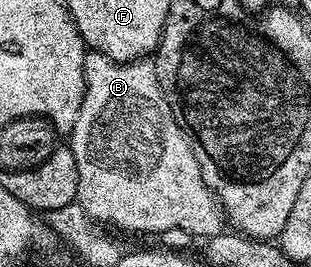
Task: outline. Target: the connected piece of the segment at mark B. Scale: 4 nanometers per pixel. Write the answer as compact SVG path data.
M88 50L85 93L69 146L73 157L77 157L77 202L92 220L104 219L129 231L188 231L202 237L223 234L225 216L201 177L191 141L161 89L154 62L115 63L102 51Z

